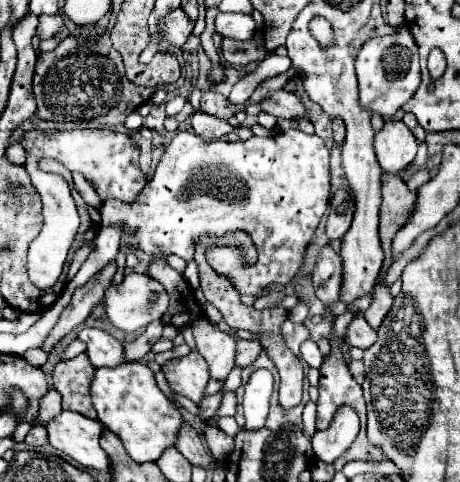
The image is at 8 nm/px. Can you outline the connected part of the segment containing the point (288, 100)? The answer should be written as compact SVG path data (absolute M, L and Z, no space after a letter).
M278 89L272 91L266 99L262 99L258 103L262 107L262 111L274 115L274 117L286 117L286 119L294 119L294 117L308 117L306 109L302 107L300 99L286 91L286 89Z

